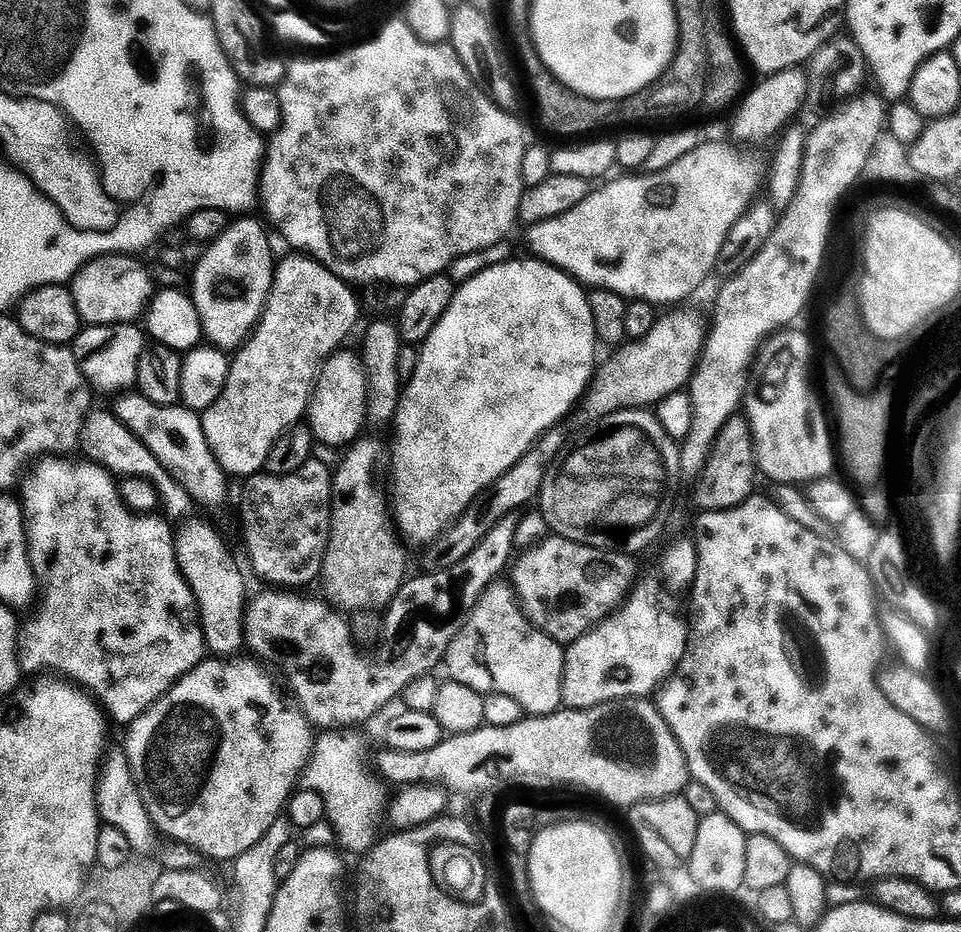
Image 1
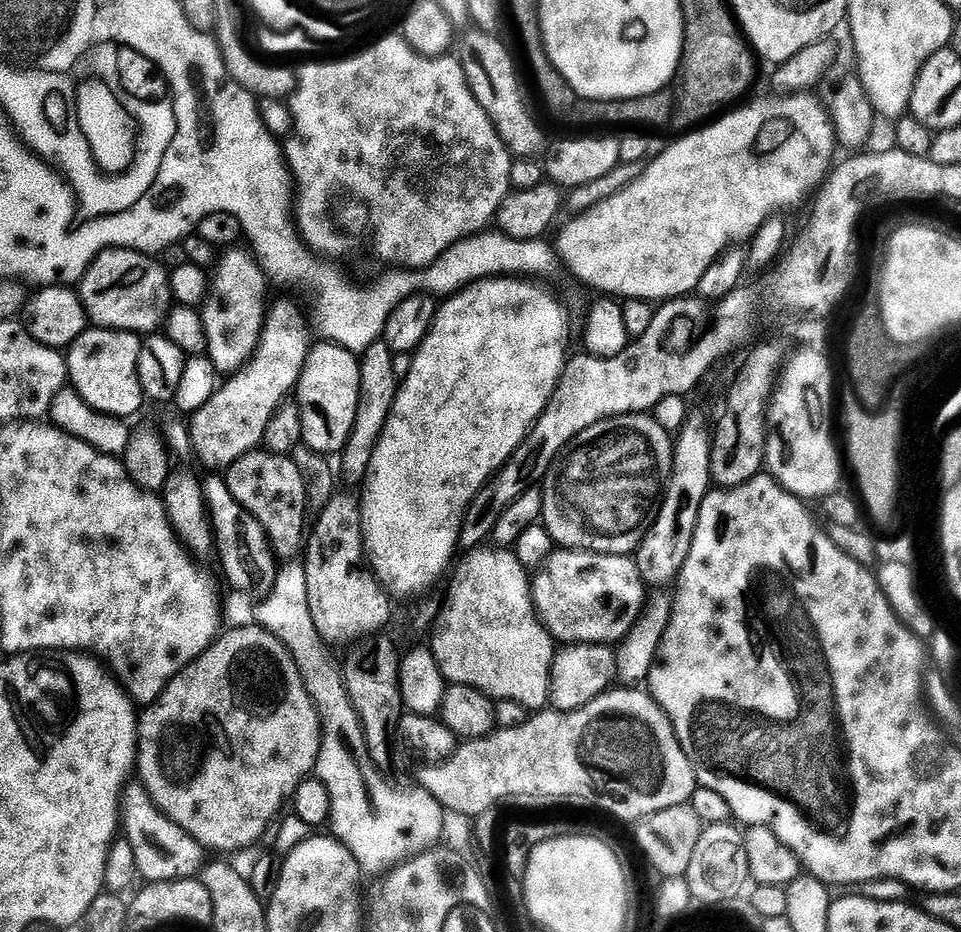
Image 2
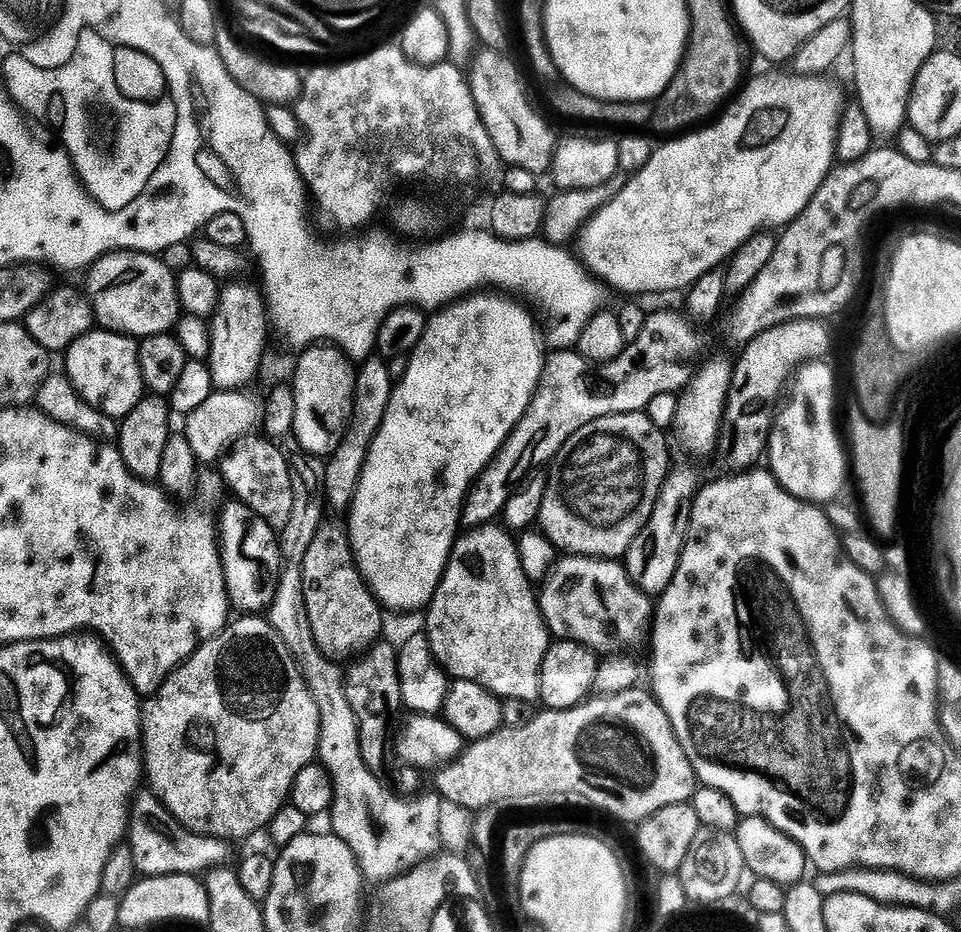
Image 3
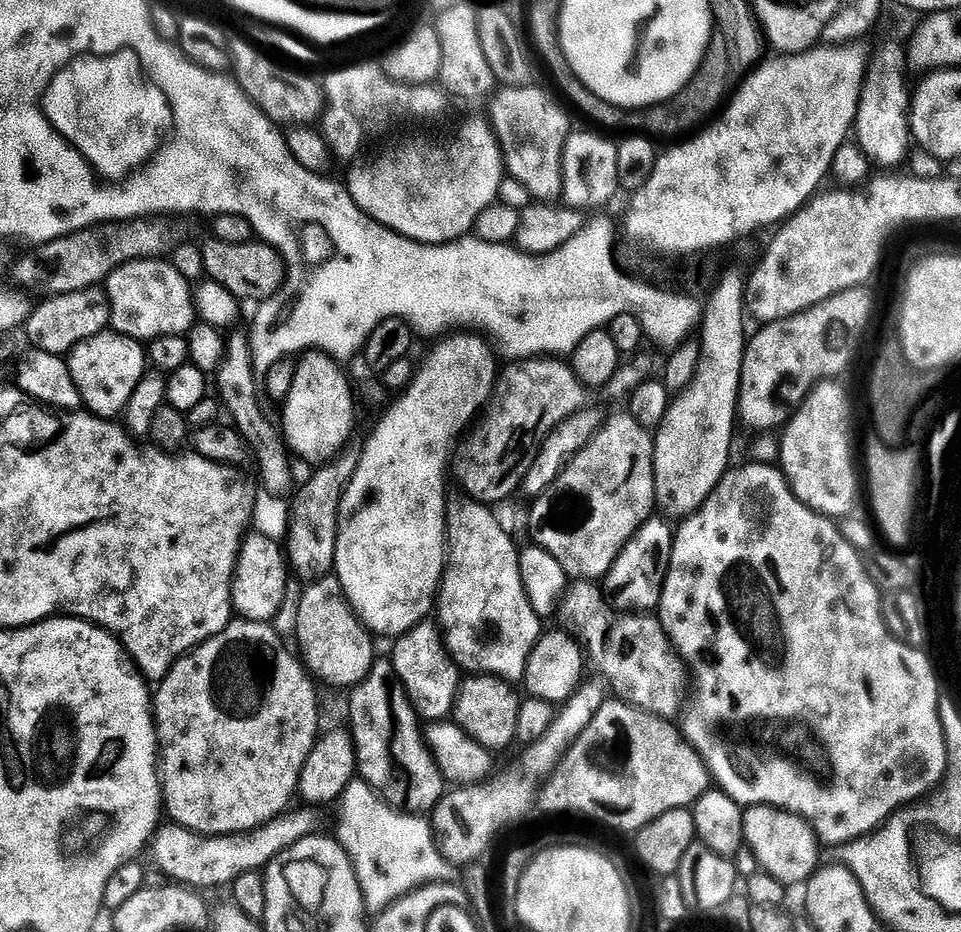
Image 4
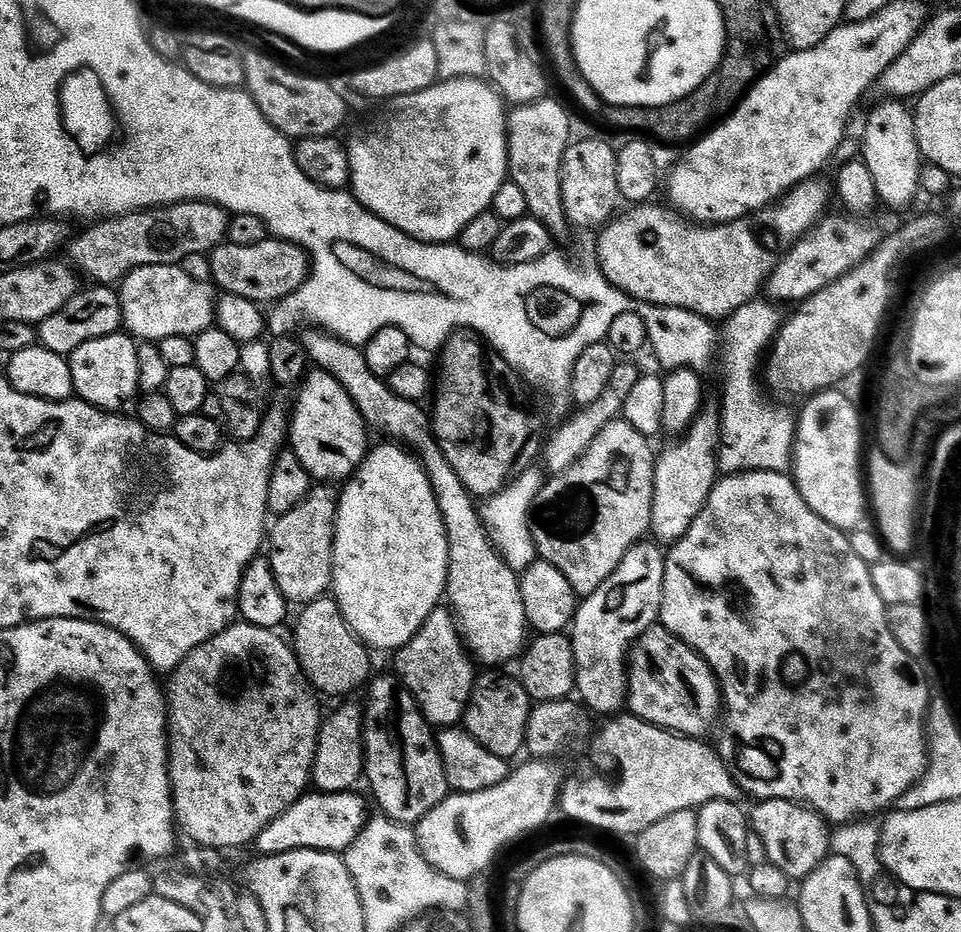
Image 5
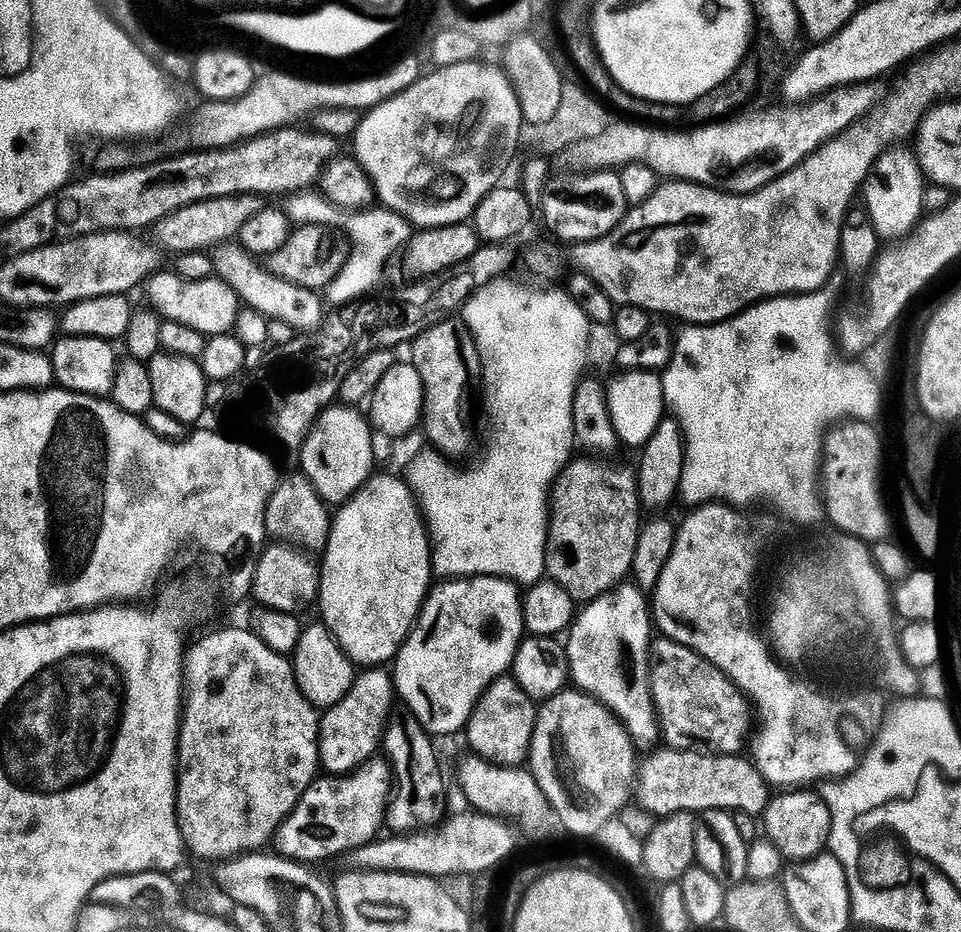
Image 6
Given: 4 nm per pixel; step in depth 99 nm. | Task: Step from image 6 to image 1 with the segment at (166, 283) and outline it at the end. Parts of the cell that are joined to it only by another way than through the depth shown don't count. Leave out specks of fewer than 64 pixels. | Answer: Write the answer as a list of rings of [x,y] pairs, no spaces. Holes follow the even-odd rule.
[[[128,254],[97,256],[88,261],[71,281],[70,291],[80,319],[88,326],[131,324],[145,315],[154,295],[153,273]]]

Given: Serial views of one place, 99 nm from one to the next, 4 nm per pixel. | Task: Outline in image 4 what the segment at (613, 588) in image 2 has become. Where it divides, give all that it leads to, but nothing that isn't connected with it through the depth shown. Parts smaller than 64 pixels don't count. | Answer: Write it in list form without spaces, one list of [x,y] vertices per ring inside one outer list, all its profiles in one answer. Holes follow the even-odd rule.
[[[577,579],[574,586],[565,592],[562,601],[563,611],[568,611],[570,619],[584,620],[580,624],[584,631],[583,643],[591,663],[592,660],[596,663],[595,671],[605,678],[613,697],[656,716],[675,717],[675,712],[677,715],[684,704],[686,669],[679,655],[670,650],[664,627],[652,614],[620,614],[624,616],[618,617],[616,624],[608,624],[604,628],[608,620],[604,613],[605,589],[599,586],[596,582]]]

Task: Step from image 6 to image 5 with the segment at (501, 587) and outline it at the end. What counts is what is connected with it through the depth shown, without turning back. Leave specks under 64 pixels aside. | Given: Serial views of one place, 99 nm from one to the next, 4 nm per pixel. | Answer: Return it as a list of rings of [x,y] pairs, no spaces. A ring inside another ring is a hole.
[[[444,606],[434,609],[418,634],[408,645],[399,649],[399,656],[399,679],[414,694],[429,724],[459,725],[463,721],[464,711],[468,709],[468,699],[472,696],[478,668],[461,637],[455,615]]]

